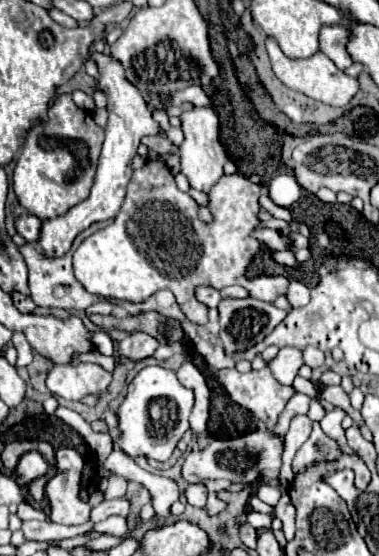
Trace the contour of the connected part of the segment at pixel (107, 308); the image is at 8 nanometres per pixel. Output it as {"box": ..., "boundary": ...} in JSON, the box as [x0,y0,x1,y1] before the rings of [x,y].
{"box":[86,300,116,316],"boundary":[[[100,300],[100,302],[92,304],[86,312],[88,312],[88,316],[90,316],[90,314],[112,314],[114,308],[116,308],[116,306],[114,306],[112,302],[108,302],[108,300]]]}

